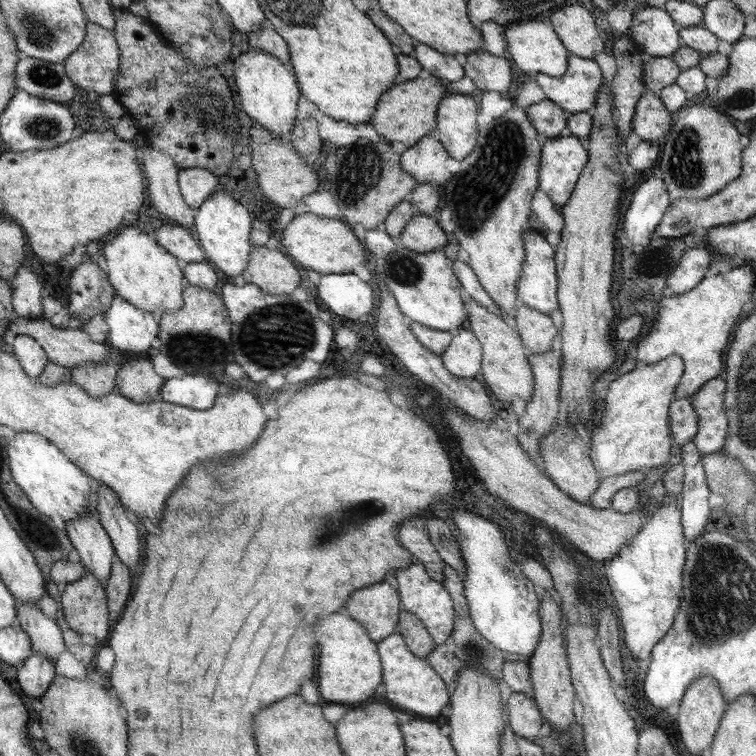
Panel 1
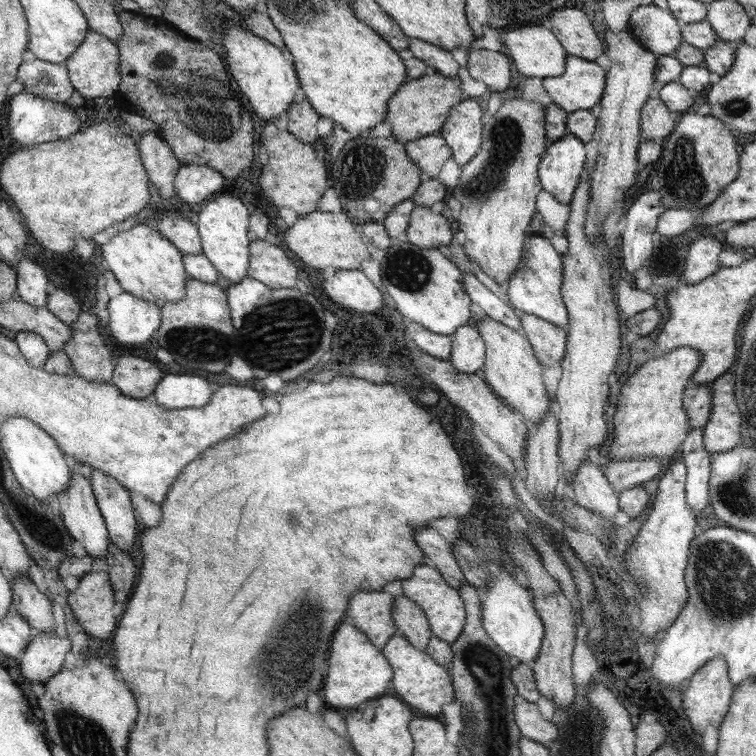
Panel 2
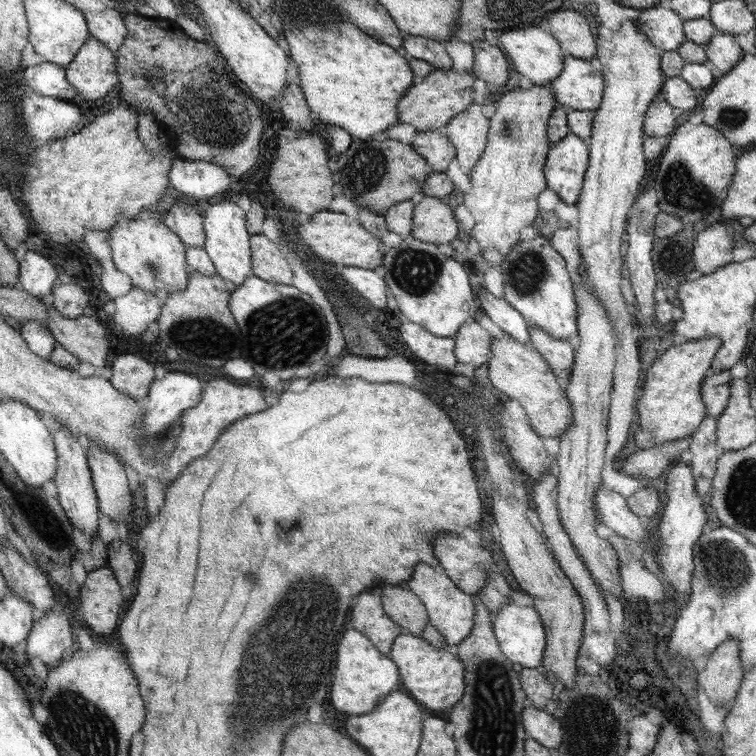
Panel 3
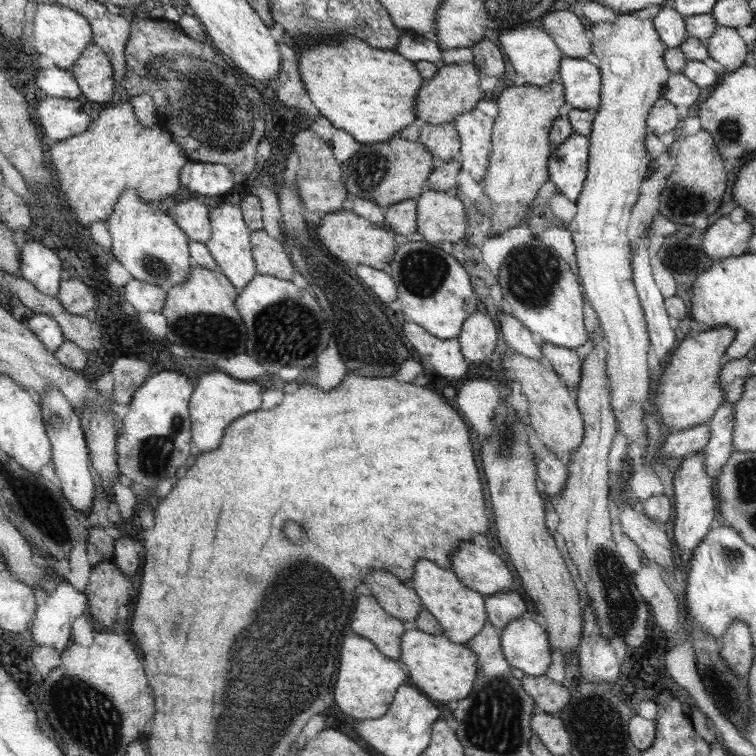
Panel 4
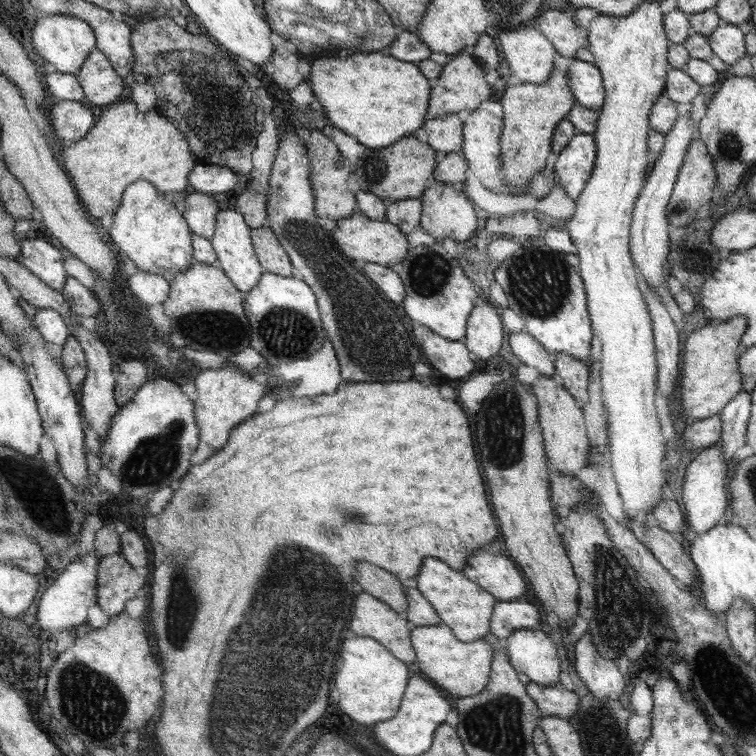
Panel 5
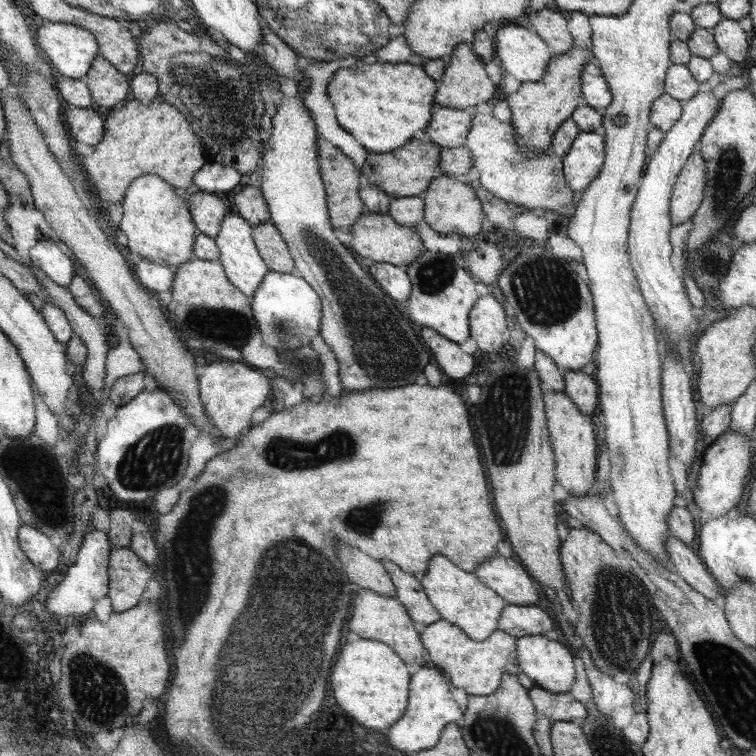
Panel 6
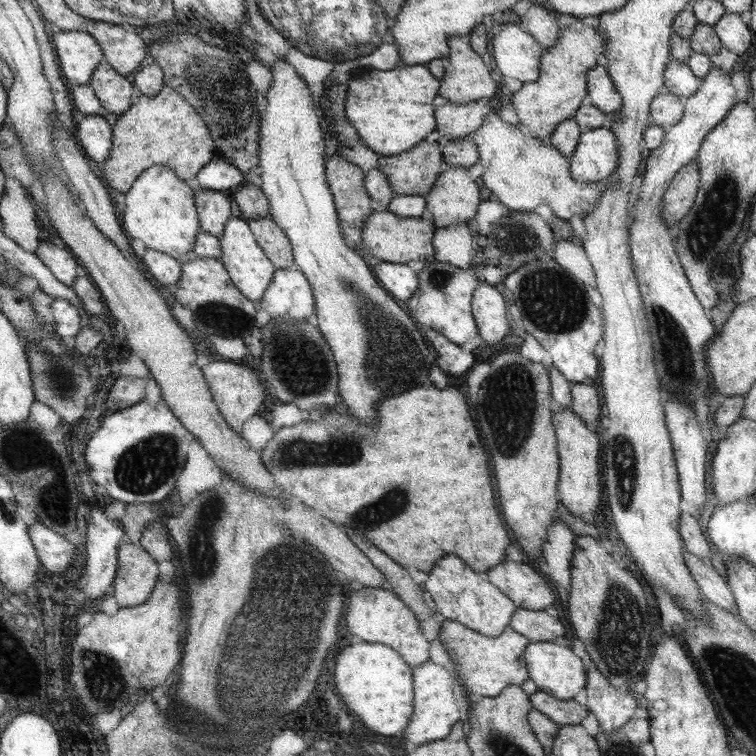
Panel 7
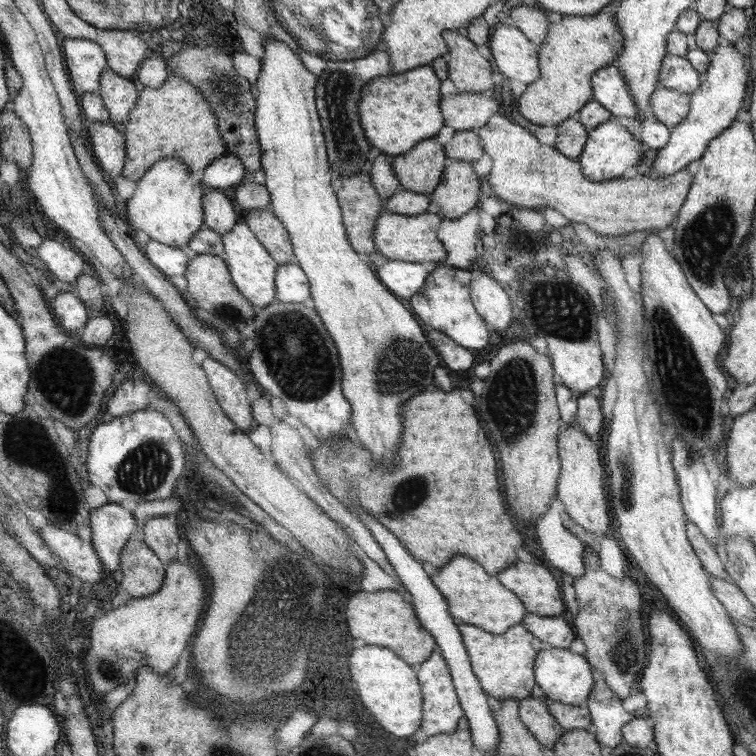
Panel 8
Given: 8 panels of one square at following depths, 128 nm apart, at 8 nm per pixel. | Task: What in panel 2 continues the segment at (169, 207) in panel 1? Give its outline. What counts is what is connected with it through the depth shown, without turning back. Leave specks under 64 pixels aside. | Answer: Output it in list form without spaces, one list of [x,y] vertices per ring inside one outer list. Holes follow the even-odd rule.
[[[156,131],[144,132],[136,135],[136,138],[138,148],[141,149],[142,161],[150,178],[153,178],[159,201],[176,199],[177,194],[173,182],[181,166],[176,155]]]

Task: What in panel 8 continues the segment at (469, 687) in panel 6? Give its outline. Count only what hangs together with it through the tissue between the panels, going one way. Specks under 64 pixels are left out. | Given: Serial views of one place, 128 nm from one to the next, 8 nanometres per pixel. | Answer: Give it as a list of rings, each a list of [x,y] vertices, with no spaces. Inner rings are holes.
[[[516,624],[502,635],[494,635],[476,625],[459,625],[466,649],[478,681],[488,697],[524,699],[532,696],[536,682],[535,661],[546,644],[526,631],[524,625]]]

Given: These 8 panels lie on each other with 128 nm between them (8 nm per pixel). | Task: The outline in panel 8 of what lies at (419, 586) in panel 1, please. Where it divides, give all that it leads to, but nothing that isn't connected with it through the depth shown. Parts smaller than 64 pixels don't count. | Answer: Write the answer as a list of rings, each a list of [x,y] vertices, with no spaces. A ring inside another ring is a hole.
[[[455,556],[440,572],[432,575],[434,583],[448,600],[451,614],[463,624],[476,625],[494,635],[505,634],[511,627],[520,624],[529,610],[524,601],[512,589],[506,588],[497,575],[485,571],[485,567],[466,556]]]

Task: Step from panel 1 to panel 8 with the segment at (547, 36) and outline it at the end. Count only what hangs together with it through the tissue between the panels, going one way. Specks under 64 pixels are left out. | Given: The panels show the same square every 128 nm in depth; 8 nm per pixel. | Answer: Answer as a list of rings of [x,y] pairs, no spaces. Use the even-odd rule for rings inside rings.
[[[497,25],[490,38],[490,50],[498,65],[498,75],[532,84],[541,76],[539,44],[531,41],[519,28]]]

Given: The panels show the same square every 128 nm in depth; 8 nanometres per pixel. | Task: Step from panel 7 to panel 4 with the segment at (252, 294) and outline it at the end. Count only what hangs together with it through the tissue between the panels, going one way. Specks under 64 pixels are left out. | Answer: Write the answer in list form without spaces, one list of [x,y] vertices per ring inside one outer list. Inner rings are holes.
[[[234,204],[216,206],[212,212],[211,221],[213,234],[205,245],[220,267],[221,273],[224,273],[232,284],[241,290],[252,283],[258,274],[250,242],[252,230],[245,223],[244,214],[239,206]]]

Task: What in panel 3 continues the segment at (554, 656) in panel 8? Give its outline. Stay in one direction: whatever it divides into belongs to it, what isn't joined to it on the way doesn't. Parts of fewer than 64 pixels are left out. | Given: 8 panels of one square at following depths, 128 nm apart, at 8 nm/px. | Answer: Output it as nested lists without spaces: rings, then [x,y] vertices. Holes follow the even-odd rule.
[[[510,599],[494,615],[493,628],[501,652],[523,668],[538,668],[544,652],[544,628],[534,607],[520,606]]]

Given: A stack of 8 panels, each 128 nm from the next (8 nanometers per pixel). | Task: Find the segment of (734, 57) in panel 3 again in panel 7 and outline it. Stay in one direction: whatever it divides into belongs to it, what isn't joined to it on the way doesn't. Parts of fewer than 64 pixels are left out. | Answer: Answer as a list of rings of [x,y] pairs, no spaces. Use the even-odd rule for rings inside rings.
[[[736,12],[722,15],[722,18],[713,24],[713,29],[721,40],[721,44],[724,44],[730,52],[742,55],[752,44],[751,28],[744,23],[740,14]]]

